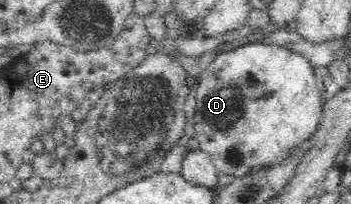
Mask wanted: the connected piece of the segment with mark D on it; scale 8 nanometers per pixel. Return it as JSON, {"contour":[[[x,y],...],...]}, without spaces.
{"contour":[[[254,42],[238,46],[233,50],[218,54],[214,60],[208,64],[197,78],[196,85],[196,104],[194,114],[194,131],[199,146],[209,153],[212,163],[215,165],[219,174],[232,175],[234,178],[241,178],[248,174],[257,173],[260,170],[273,169],[274,166],[285,166],[291,164],[297,157],[297,151],[308,145],[309,139],[317,132],[323,117],[323,102],[320,90],[316,87],[313,67],[302,54],[287,49],[264,45]]]}

